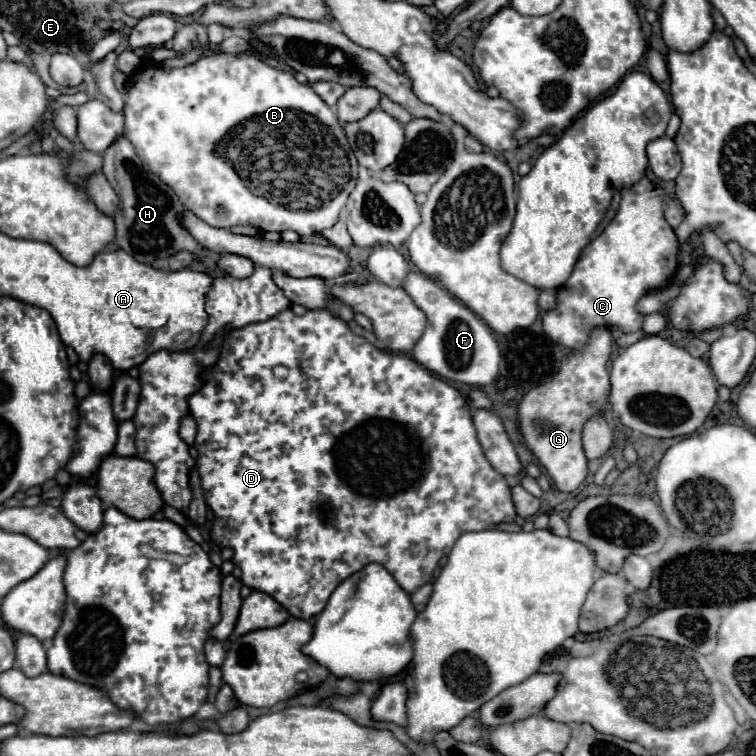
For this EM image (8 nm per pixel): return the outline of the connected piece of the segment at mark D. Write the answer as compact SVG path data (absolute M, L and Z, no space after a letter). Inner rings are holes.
M285 309L267 321L233 329L223 341L219 361L205 371L205 385L189 397L189 411L197 421L197 471L201 475L205 501L213 513L223 519L215 521L211 539L221 547L233 549L233 561L241 567L241 581L247 587L271 595L297 619L311 619L321 613L333 589L369 563L383 565L407 593L413 593L431 581L439 559L449 555L461 533L483 531L501 521L513 521L517 515L511 501L511 487L483 455L465 397L411 357L367 343L363 337L351 333L347 323L323 309L313 309L305 315L295 315L291 309ZM323 507L329 507L333 521L323 521Z

